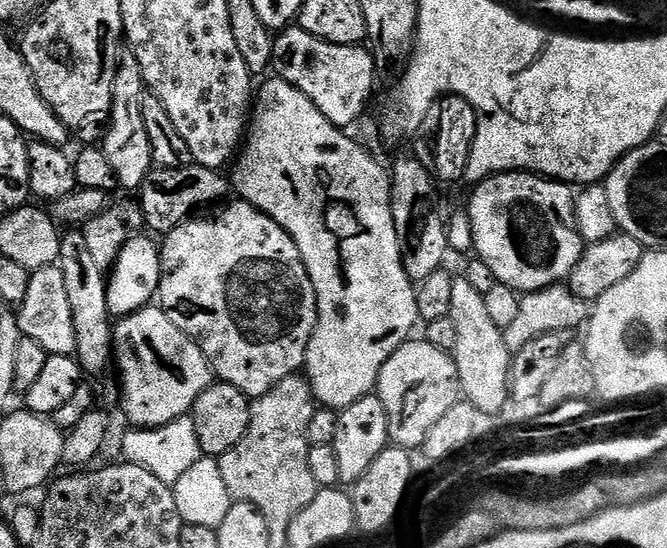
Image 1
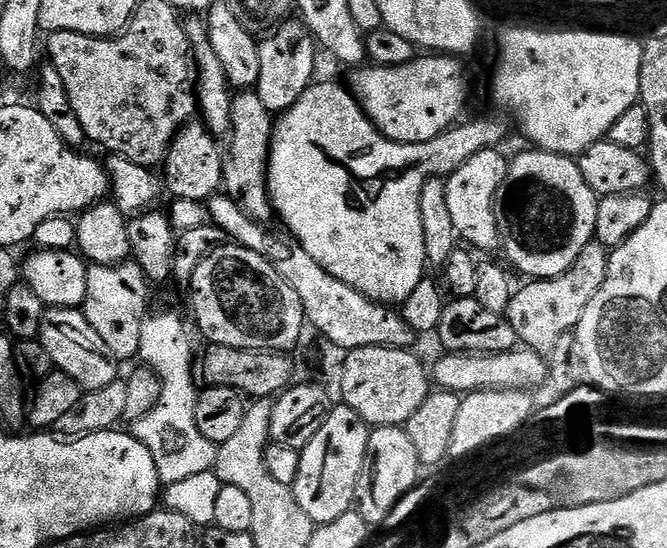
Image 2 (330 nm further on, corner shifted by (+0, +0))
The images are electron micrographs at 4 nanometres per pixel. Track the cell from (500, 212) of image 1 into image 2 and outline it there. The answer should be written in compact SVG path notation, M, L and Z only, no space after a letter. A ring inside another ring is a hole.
M495 147L474 154L469 160L457 163L452 177L446 180L446 202L450 205L450 215L454 230L461 241L473 249L488 252L500 243L496 222L496 195L508 173L509 157L503 156Z

